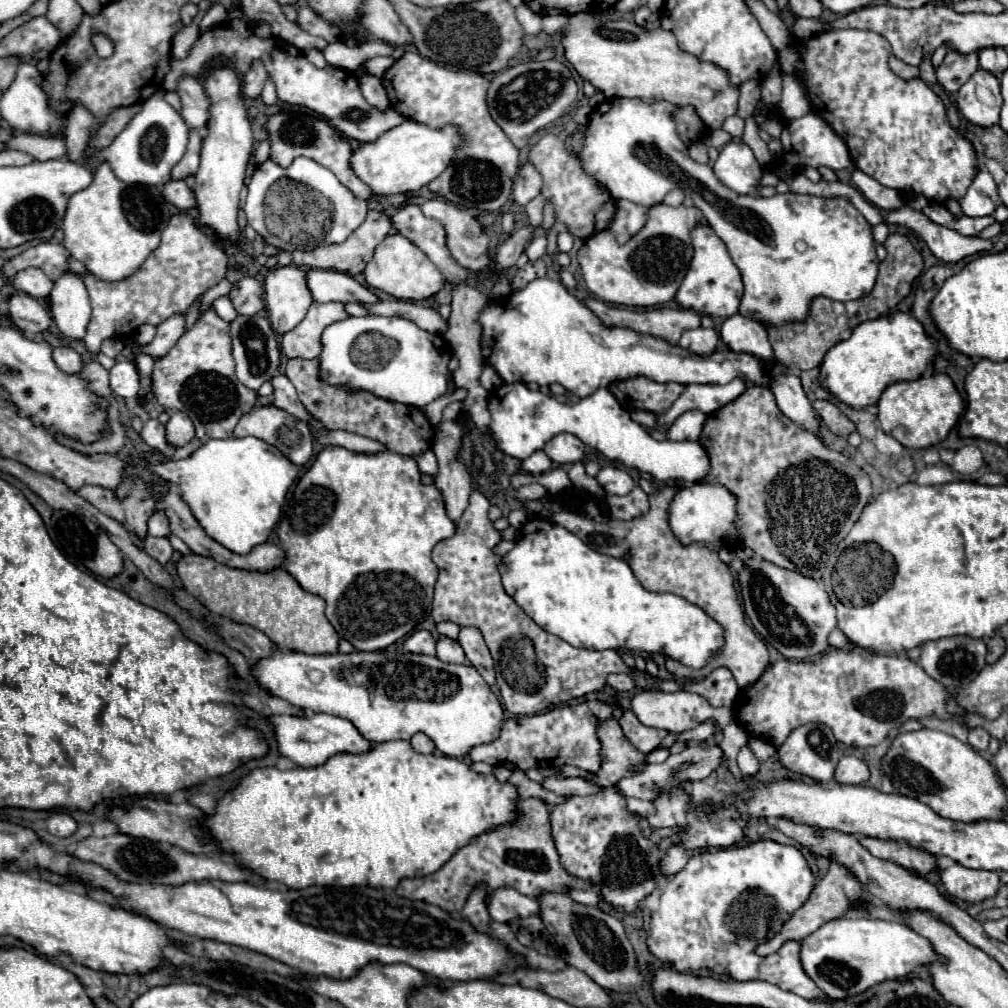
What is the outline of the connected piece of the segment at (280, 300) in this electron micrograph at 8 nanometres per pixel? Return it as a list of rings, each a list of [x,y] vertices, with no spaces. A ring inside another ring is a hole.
[[[299,266],[275,268],[265,278],[265,306],[277,334],[295,328],[313,302],[307,288],[307,272]]]

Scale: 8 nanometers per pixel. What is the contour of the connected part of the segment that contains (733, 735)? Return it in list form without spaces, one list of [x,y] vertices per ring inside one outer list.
[[[731,722],[725,730],[723,730],[723,740],[721,740],[721,748],[723,748],[723,760],[729,764],[729,770],[731,774],[741,780],[743,774],[737,766],[737,754],[741,750],[741,746],[745,746],[749,742],[749,734],[737,724],[737,722]]]

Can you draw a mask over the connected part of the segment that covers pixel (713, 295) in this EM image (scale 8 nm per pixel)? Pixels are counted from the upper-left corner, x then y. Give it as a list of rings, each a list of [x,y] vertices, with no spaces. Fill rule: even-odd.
[[[695,226],[691,230],[691,244],[693,244],[691,266],[679,286],[675,300],[689,310],[695,310],[699,314],[705,312],[707,316],[727,318],[737,314],[743,296],[743,282],[739,276],[739,268],[733,264],[727,252],[727,246],[723,244],[723,240],[719,240],[719,236],[715,236],[715,230],[711,226]]]

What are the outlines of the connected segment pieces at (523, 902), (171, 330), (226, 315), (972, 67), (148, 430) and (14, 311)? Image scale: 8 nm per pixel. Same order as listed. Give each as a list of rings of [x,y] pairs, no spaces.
[[[499,888],[491,894],[491,902],[487,910],[493,920],[511,924],[515,920],[539,914],[539,900],[523,896],[513,888]]]
[[[175,314],[157,326],[157,336],[153,338],[151,344],[145,344],[145,346],[133,344],[135,354],[147,352],[153,358],[161,358],[175,346],[175,342],[183,336],[183,332],[185,332],[185,314]]]
[[[227,296],[217,298],[217,300],[213,302],[213,310],[215,310],[225,322],[233,322],[233,320],[237,318],[237,312],[235,312],[235,308],[233,308],[233,304],[231,304],[231,300],[229,300]]]
[[[949,50],[945,56],[945,62],[937,70],[939,84],[955,94],[979,68],[979,56],[977,54],[959,54],[955,50]]]
[[[149,420],[143,424],[143,430],[139,434],[151,448],[163,452],[163,454],[171,454],[173,448],[171,444],[167,444],[165,440],[165,426],[159,420]]]
[[[15,294],[9,300],[9,318],[25,334],[39,334],[49,328],[51,314],[35,298],[27,294]]]

